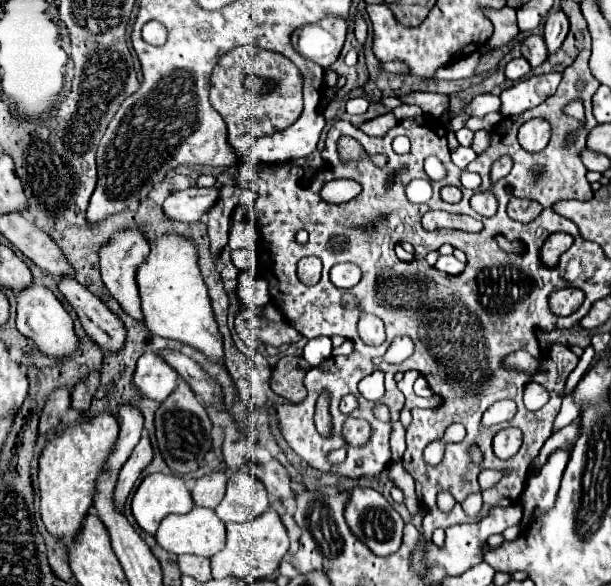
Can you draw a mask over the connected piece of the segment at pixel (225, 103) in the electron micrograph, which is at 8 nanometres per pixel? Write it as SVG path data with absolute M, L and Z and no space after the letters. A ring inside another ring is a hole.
M240 46L230 50L220 58L212 72L212 86L210 86L210 104L222 114L228 126L228 142L232 144L234 152L238 153L240 164L250 164L248 148L258 136L264 136L284 130L292 125L301 115L303 110L302 89L304 78L300 70L282 54L260 50L256 46ZM248 74L258 74L272 82L272 92L264 96L256 96L246 88ZM258 120L256 124L244 126L242 122Z

